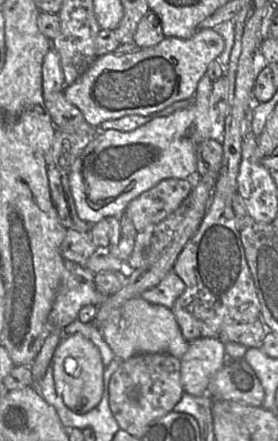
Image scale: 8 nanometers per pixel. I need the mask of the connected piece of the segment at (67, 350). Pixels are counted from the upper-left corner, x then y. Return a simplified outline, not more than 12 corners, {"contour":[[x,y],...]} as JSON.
{"contour":[[64,336],[52,361],[57,396],[83,415],[103,395],[98,348]]}

